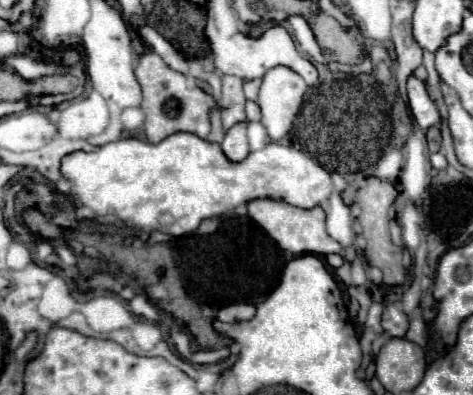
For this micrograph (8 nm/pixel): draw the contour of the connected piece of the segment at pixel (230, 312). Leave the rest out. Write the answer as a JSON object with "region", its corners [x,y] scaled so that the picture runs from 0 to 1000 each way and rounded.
{"region":[[[486,770],[486,780],[469,780],[461,790],[461,810],[465,815],[516,815],[516,810],[533,810],[541,795],[541,775],[533,770]]]}

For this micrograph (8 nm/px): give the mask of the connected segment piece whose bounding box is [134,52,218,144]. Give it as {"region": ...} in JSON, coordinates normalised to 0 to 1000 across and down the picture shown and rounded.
{"region":[[[304,132],[283,172],[283,187],[304,233],[296,273],[309,294],[304,334],[313,359],[330,365],[372,334],[406,334],[423,349],[436,349],[444,339],[444,278],[461,273],[448,238],[431,233],[419,218],[397,218],[393,192],[385,182],[364,177],[330,132]]]}

